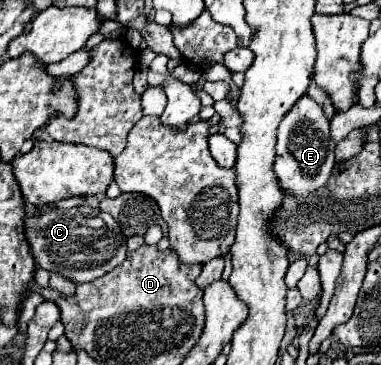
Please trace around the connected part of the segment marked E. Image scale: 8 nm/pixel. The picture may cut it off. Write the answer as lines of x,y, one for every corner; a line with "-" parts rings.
303,96
287,114
287,118
283,118
283,122
279,124
275,176
283,192
297,200
303,200
311,192
323,188
335,166
333,148
335,142
331,142
329,138
329,120
325,118
321,106
309,96

